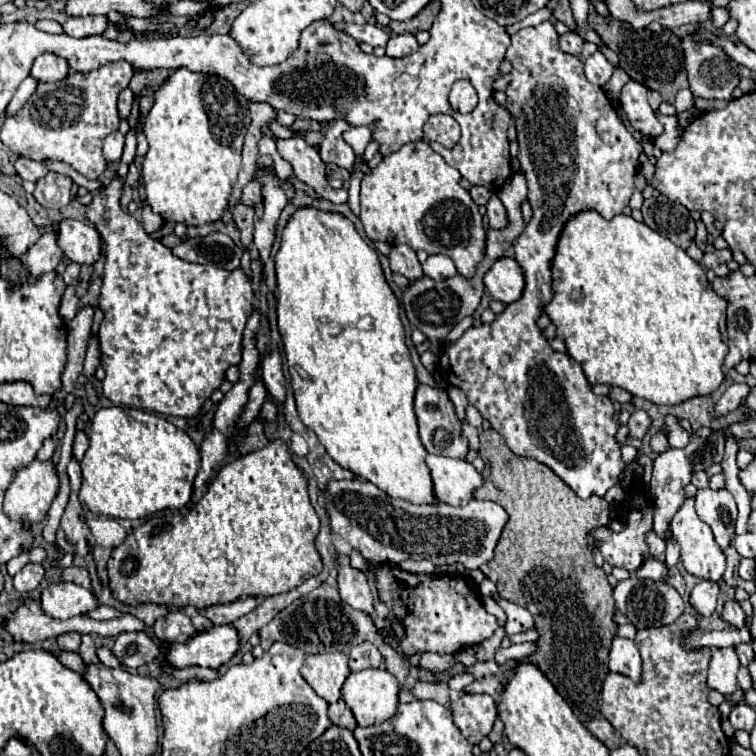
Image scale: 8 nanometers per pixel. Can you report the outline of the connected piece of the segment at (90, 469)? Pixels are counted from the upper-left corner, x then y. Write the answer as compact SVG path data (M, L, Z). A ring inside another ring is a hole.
M109 406L97 410L95 418L91 420L89 432L89 450L81 460L83 484L79 492L79 500L99 516L113 516L113 518L143 518L157 510L165 508L183 508L191 500L193 480L201 466L201 452L197 444L187 436L185 430L177 428L169 420L129 408L129 406Z

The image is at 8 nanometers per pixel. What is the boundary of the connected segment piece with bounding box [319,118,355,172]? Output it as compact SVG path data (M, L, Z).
M337 118L335 120L335 126L331 126L331 130L325 132L325 140L319 148L319 154L321 154L321 160L323 162L333 162L349 172L353 172L353 166L355 166L355 152L351 150L351 146L341 138L341 134L345 130L349 130L351 124L345 120L345 118Z

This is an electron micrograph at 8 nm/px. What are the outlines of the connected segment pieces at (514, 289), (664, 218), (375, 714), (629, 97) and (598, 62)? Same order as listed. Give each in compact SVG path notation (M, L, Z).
M509 256L499 258L499 262L495 262L495 266L491 266L491 270L485 274L483 282L489 294L503 304L517 302L525 290L525 274Z
M659 196L645 200L641 212L643 212L643 222L651 230L669 238L679 248L685 250L691 244L695 236L695 220L691 218L685 206L679 206L677 202Z
M385 668L353 672L343 684L343 700L353 710L359 726L373 726L387 722L397 712L397 704L399 704L397 694L399 694L399 682Z
M629 82L623 86L619 94L619 102L625 108L625 114L635 130L639 130L643 136L661 136L663 124L655 118L649 102L647 102L647 88L639 82Z
M595 52L585 60L585 76L591 84L605 86L613 76L613 66L607 62L603 52Z

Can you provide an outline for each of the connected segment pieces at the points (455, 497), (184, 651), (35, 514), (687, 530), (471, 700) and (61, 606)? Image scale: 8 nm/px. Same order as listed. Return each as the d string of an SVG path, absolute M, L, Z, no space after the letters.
M429 454L427 466L431 468L439 502L451 506L465 506L467 502L471 502L473 492L483 484L483 476L467 460Z
M231 624L213 626L211 630L197 632L187 642L171 644L171 654L167 654L167 662L171 666L205 666L205 668L221 668L227 664L239 650L239 634Z
M35 458L27 468L19 470L13 478L3 510L11 520L23 520L31 526L47 516L47 510L57 496L57 470L51 460Z
M687 496L685 504L681 506L679 514L675 514L673 522L671 522L671 532L677 538L679 546L681 546L681 562L685 566L685 570L701 580L711 580L711 582L719 582L725 574L725 554L719 550L711 528L697 516L695 512L695 498Z
M463 694L457 702L451 702L451 714L469 744L479 744L497 718L495 700L489 694Z
M73 582L51 584L41 594L43 612L53 618L61 618L61 620L87 614L87 612L95 610L97 606L99 604L97 604L97 598L93 596L93 592L89 592L87 588L77 586Z

